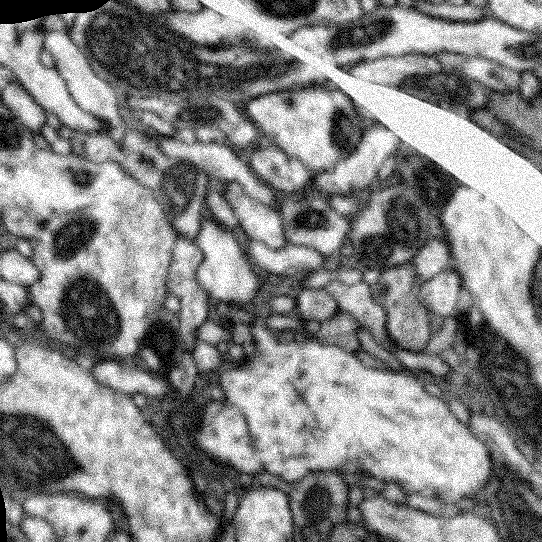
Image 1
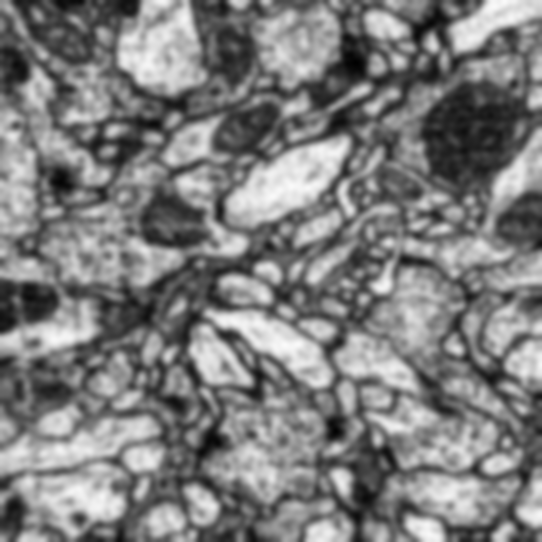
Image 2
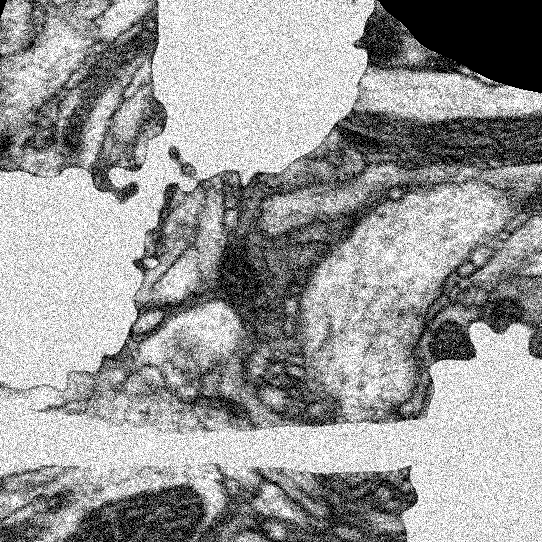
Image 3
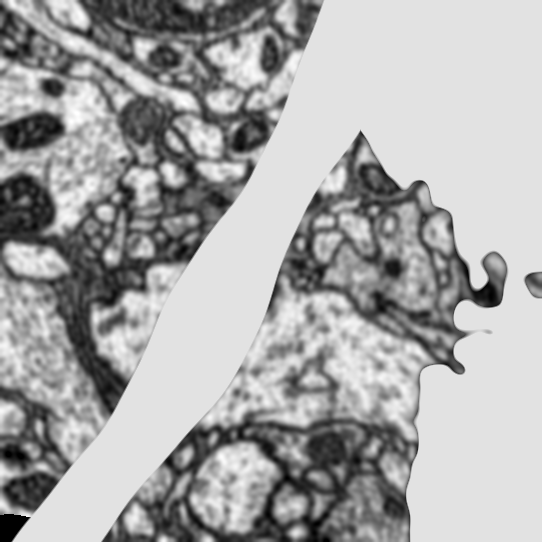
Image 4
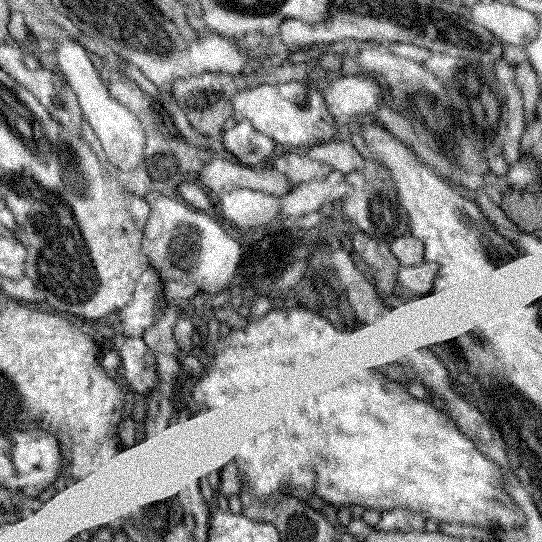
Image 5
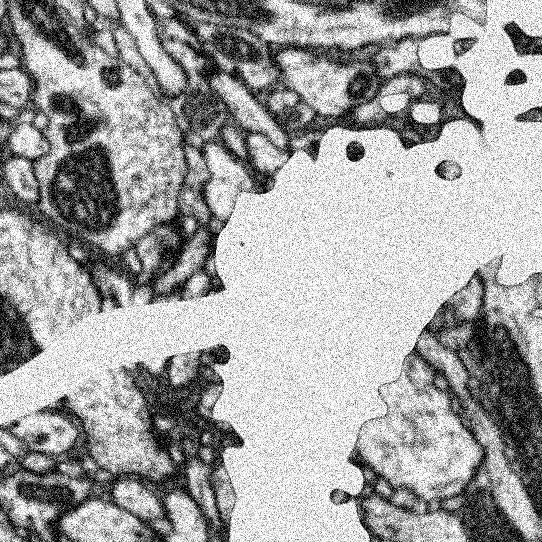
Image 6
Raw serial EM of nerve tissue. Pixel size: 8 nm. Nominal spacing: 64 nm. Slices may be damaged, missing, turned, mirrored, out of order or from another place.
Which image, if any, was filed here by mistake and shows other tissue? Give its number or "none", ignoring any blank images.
2

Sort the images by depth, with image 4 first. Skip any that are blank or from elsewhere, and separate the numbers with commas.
4, 1, 6, 3, 5

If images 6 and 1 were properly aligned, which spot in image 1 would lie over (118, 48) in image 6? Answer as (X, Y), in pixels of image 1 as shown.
(89, 153)

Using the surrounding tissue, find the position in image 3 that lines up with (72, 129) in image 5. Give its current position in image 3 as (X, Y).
(48, 486)

